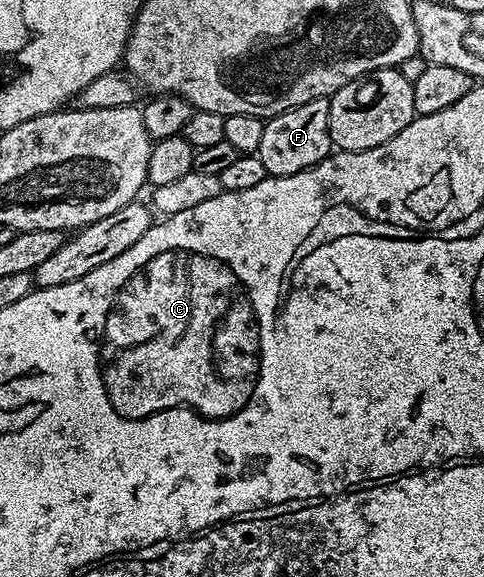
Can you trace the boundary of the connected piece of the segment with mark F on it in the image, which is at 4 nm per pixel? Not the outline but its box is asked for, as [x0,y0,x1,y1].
[257,98,333,176]

